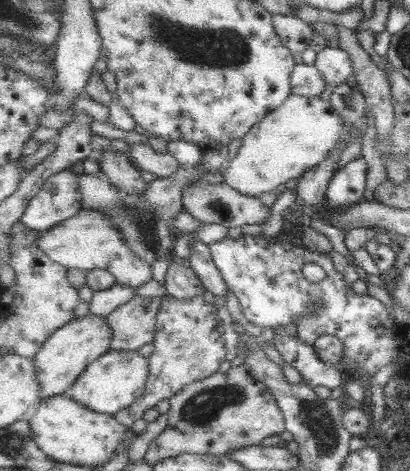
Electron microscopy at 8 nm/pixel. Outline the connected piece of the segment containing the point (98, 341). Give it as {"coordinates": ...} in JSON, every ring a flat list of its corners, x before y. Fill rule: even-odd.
{"coordinates":[[87,314,81,318,75,318,62,330,57,331,34,358,38,369,38,379,43,385,42,400,68,395,75,382,82,378,91,363,109,353,112,342,113,335,109,327,109,319,101,315]]}

